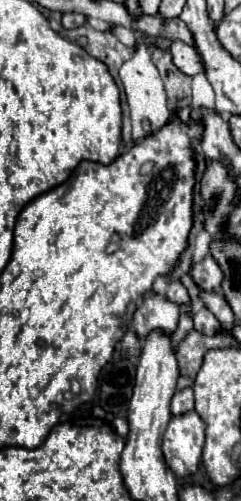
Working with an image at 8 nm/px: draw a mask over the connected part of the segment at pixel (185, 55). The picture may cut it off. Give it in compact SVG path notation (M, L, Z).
M174 40L170 44L170 52L172 52L172 58L174 58L174 64L188 76L194 76L194 74L200 74L204 72L204 66L200 62L200 56L198 52L188 46L186 42L180 42L180 40Z

